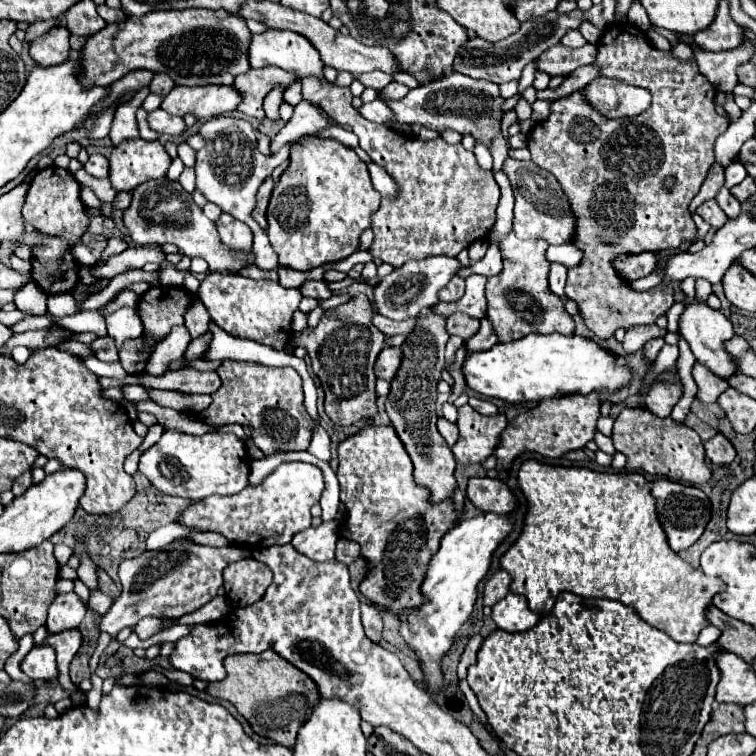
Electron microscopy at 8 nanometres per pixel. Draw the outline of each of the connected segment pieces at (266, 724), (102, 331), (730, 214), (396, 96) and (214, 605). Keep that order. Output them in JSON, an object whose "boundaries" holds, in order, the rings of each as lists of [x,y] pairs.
{"boundaries":[[[[265,650],[261,654],[231,654],[223,660],[223,666],[227,676],[219,682],[211,682],[207,692],[215,698],[229,700],[259,736],[293,748],[297,730],[309,720],[313,708],[321,700],[315,682],[305,672],[293,668],[293,664],[275,650]]],[[[87,310],[87,312],[79,312],[75,316],[55,320],[55,324],[67,326],[71,332],[93,332],[93,334],[97,334],[97,338],[107,336],[105,320],[97,310]]],[[[725,186],[719,190],[719,194],[717,194],[715,200],[717,200],[717,204],[721,206],[721,210],[727,214],[727,218],[735,220],[737,214],[741,214],[741,202],[737,202]]],[[[391,82],[391,84],[387,84],[379,94],[381,94],[387,102],[391,102],[391,100],[401,100],[407,92],[409,92],[409,88],[407,88],[407,86],[397,84],[397,82]]],[[[215,596],[209,604],[205,604],[203,608],[191,612],[191,614],[185,614],[179,618],[179,624],[207,624],[207,622],[213,622],[213,620],[219,620],[223,616],[229,614],[229,604],[223,596]]]]}

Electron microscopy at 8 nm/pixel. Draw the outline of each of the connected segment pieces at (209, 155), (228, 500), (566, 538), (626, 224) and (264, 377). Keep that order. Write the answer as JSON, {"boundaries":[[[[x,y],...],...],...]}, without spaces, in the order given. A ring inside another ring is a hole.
{"boundaries":[[[[215,116],[207,120],[199,132],[199,136],[205,138],[205,146],[197,150],[197,188],[199,192],[213,204],[217,204],[223,212],[233,214],[237,220],[243,220],[253,230],[253,256],[255,266],[261,270],[275,270],[279,266],[277,254],[269,244],[267,232],[257,226],[257,222],[251,218],[251,210],[255,208],[255,194],[261,182],[271,176],[273,168],[279,166],[289,158],[289,144],[283,146],[274,155],[266,156],[257,148],[257,130],[243,118],[231,118],[231,116]]],[[[287,462],[271,472],[261,486],[247,486],[235,496],[209,496],[195,502],[181,514],[179,524],[199,528],[201,532],[219,532],[237,544],[289,544],[293,534],[311,526],[311,506],[319,502],[323,490],[325,478],[319,466]]],[[[529,458],[519,468],[517,486],[527,500],[527,514],[519,540],[515,540],[501,556],[501,568],[511,576],[511,592],[525,596],[535,614],[549,614],[557,594],[565,590],[583,598],[623,602],[673,640],[695,642],[701,628],[707,626],[705,608],[711,604],[713,594],[723,590],[723,584],[721,580],[695,570],[669,548],[667,536],[657,520],[655,500],[643,474],[595,472],[581,466],[553,466]]],[[[617,22],[601,36],[593,66],[599,68],[601,76],[651,90],[651,108],[633,118],[607,118],[585,100],[585,92],[573,92],[551,104],[549,118],[529,132],[527,146],[531,150],[531,160],[559,180],[561,188],[565,188],[565,194],[573,202],[573,212],[581,216],[581,240],[577,240],[577,248],[581,248],[585,256],[579,266],[569,268],[565,296],[579,304],[589,330],[599,338],[609,338],[617,328],[627,330],[635,324],[653,324],[657,316],[665,314],[673,306],[673,290],[669,284],[663,282],[641,294],[633,292],[629,282],[615,272],[611,260],[621,252],[659,252],[697,238],[697,226],[689,214],[689,204],[697,196],[711,164],[715,162],[715,138],[727,130],[729,122],[715,112],[717,90],[699,72],[697,62],[681,62],[673,58],[671,52],[653,48],[645,34],[629,22]],[[667,176],[677,178],[677,184],[671,190],[663,188]]],[[[223,360],[217,368],[221,388],[211,394],[207,412],[191,412],[193,418],[207,422],[209,426],[241,424],[251,430],[257,448],[263,454],[307,450],[313,432],[313,420],[303,406],[301,376],[293,368],[271,368],[255,362]]]]}

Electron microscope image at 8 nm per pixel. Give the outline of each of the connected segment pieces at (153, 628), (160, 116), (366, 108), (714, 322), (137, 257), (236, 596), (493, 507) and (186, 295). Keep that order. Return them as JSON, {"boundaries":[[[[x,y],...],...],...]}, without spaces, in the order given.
{"boundaries":[[[[143,618],[137,626],[135,626],[135,634],[139,636],[139,640],[147,640],[149,636],[157,634],[161,630],[161,620],[159,618]]],[[[161,108],[149,112],[147,122],[149,122],[149,128],[155,130],[155,132],[159,132],[159,134],[177,136],[177,134],[181,134],[181,132],[185,130],[185,122],[183,122],[183,118],[179,118],[179,116],[171,116],[171,114],[167,114],[165,110],[161,110]]],[[[373,100],[369,104],[363,104],[359,108],[359,112],[367,118],[367,120],[373,120],[375,124],[389,124],[389,120],[393,118],[393,110],[383,102],[383,100]]],[[[687,296],[681,300],[681,302],[685,302],[685,308],[683,308],[683,314],[679,318],[679,334],[689,342],[691,352],[695,354],[697,362],[705,364],[713,374],[717,374],[717,376],[721,376],[721,378],[727,380],[729,376],[733,376],[737,372],[735,360],[731,360],[731,356],[723,348],[723,342],[727,342],[729,338],[735,336],[733,326],[721,314],[721,310],[713,310],[711,306],[707,306],[707,302],[697,300],[697,298],[693,298],[691,302],[687,302],[687,300],[689,300]]],[[[131,246],[125,252],[110,257],[104,266],[99,268],[84,268],[84,284],[91,284],[95,278],[113,278],[121,272],[127,270],[137,270],[143,268],[147,262],[157,262],[161,264],[165,258],[161,248],[153,246]]],[[[245,558],[239,562],[231,562],[223,570],[223,578],[223,586],[231,604],[237,608],[245,608],[263,598],[273,580],[273,574],[265,564],[257,562],[255,558]]],[[[471,478],[467,484],[467,498],[481,512],[507,514],[515,508],[513,494],[497,478]]],[[[153,286],[137,304],[143,322],[143,336],[153,344],[167,336],[173,326],[185,324],[185,314],[193,306],[195,296],[183,286]]]]}

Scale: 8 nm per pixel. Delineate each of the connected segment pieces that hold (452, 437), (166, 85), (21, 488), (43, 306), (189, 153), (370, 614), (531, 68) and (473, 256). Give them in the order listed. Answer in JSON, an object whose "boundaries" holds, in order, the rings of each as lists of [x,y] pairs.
{"boundaries":[[[[439,416],[439,420],[437,420],[437,428],[439,428],[441,436],[445,438],[445,442],[447,442],[449,446],[453,446],[453,444],[457,442],[457,438],[459,438],[459,428],[457,428],[457,424],[453,424],[453,422],[449,422],[447,418]]],[[[155,74],[155,78],[153,78],[151,84],[149,84],[149,92],[151,92],[151,94],[165,96],[165,94],[171,92],[173,86],[175,86],[175,84],[173,84],[173,80],[169,80],[169,76],[165,76],[165,74]]],[[[25,472],[25,474],[21,474],[17,480],[15,480],[15,484],[13,484],[13,494],[15,496],[21,496],[29,486],[33,484],[33,478],[31,478],[31,472]]],[[[29,282],[25,286],[21,286],[15,292],[15,304],[19,310],[33,316],[46,314],[47,312],[47,297],[35,282]]],[[[181,142],[177,148],[179,148],[179,158],[183,160],[183,164],[193,166],[195,164],[195,150],[191,146],[187,146],[185,142]]],[[[361,604],[361,622],[363,622],[367,638],[373,640],[373,642],[379,642],[381,640],[381,630],[383,630],[383,622],[381,622],[379,610],[375,606]]],[[[537,59],[527,64],[522,72],[521,78],[519,80],[519,90],[518,94],[522,95],[522,93],[526,90],[527,87],[533,84],[536,72],[536,62]]],[[[482,239],[474,242],[468,247],[468,254],[471,261],[476,262],[483,258],[487,249],[489,247],[489,242]]]]}

